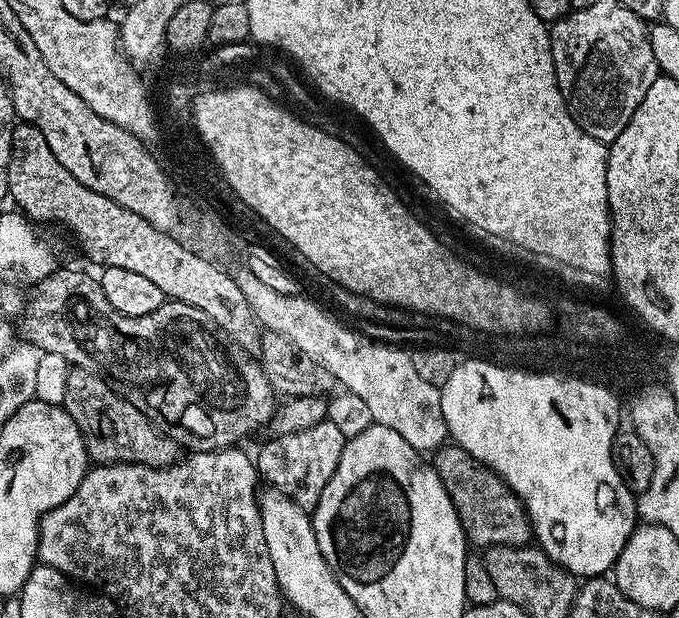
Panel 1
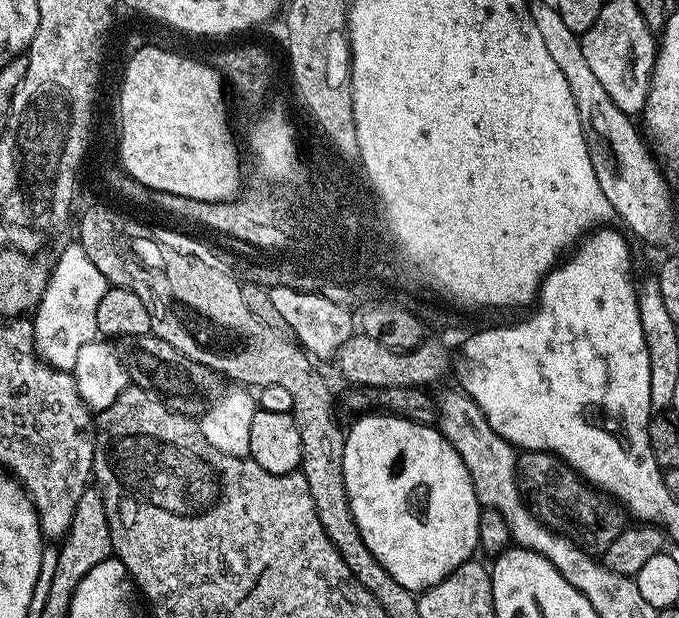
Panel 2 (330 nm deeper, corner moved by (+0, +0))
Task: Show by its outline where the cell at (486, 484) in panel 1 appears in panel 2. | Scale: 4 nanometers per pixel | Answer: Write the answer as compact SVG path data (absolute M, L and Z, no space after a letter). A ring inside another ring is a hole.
M521 451L518 456L518 479L528 507L539 520L553 532L574 541L585 552L603 554L610 542L614 542L614 538L618 538L620 531L626 527L626 516L621 505L613 502L603 492L593 490L588 481L583 480L565 460L560 460L552 452Z

